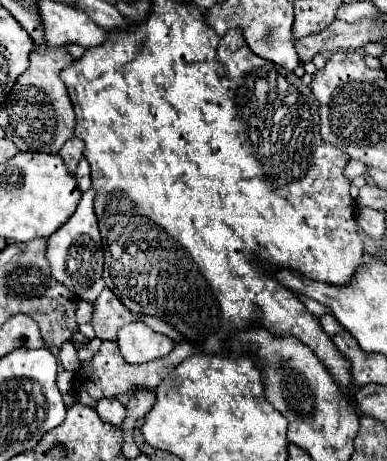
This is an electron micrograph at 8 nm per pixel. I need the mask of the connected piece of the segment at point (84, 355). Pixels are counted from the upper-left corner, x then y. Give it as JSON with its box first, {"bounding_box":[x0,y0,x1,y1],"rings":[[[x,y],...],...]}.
{"bounding_box":[79,338,101,362],"rings":[[[99,338],[89,340],[85,346],[79,348],[79,360],[81,360],[81,362],[83,362],[83,360],[91,360],[91,358],[95,356],[95,352],[97,352],[99,346],[101,346],[101,340],[99,340]]]}

